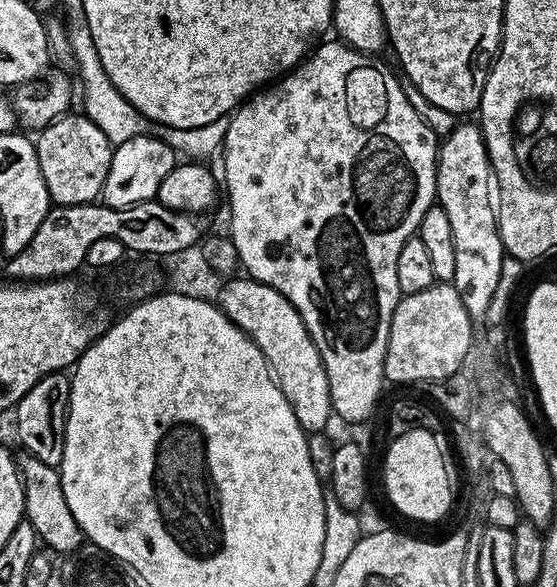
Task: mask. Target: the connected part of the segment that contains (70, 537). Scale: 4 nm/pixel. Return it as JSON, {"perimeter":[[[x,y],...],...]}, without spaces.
{"perimeter":[[[25,452],[19,453],[16,461],[18,475],[22,478],[24,488],[26,505],[24,518],[37,532],[39,543],[55,555],[58,553],[70,556],[81,550],[84,545],[84,535],[80,524],[76,524],[76,516],[72,516],[72,508],[68,508],[68,500],[64,500],[61,473],[55,467],[44,464],[44,460],[36,460],[36,456]]]}

